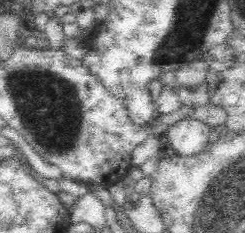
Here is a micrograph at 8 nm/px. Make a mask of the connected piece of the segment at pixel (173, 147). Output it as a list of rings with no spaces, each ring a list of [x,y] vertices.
[[[192,115],[172,123],[166,132],[170,151],[180,154],[196,153],[204,145],[208,145],[211,129],[208,123]]]

